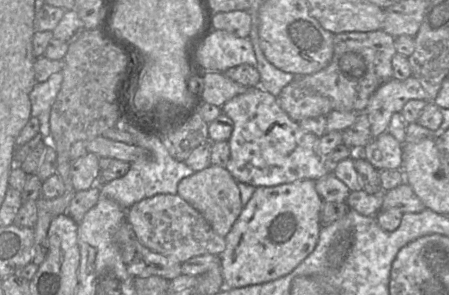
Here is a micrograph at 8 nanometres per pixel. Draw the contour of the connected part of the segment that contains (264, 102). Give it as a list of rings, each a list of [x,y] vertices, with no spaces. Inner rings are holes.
[[[259,84],[248,87],[245,93],[233,97],[221,109],[234,123],[228,140],[231,156],[226,169],[237,182],[272,187],[304,179],[317,181],[333,174],[338,163],[330,161],[330,154],[321,158],[315,153],[318,137],[303,130],[282,110],[277,97],[262,90]]]

